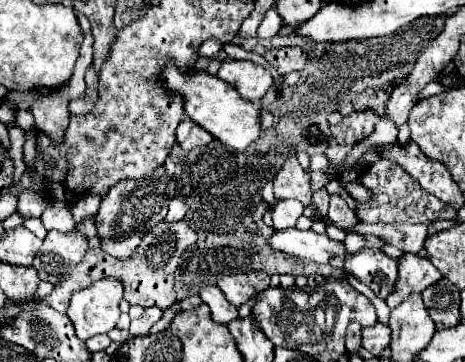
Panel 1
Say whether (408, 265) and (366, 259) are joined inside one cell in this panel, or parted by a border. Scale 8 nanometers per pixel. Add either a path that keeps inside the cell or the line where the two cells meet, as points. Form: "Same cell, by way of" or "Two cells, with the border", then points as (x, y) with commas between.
Two cells, with the border (385, 300), (387, 299), (387, 296), (389, 296), (389, 294), (392, 294), (393, 290), (395, 290), (395, 284), (397, 284), (398, 280), (398, 261)

